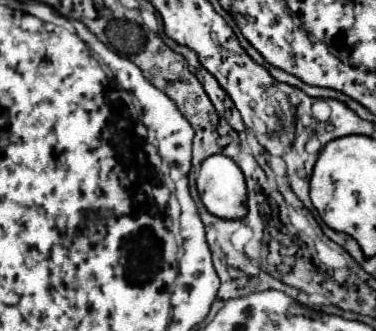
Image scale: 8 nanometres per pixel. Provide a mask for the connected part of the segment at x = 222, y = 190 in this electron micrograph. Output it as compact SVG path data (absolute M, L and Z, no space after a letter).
M211 155L201 163L197 189L205 209L227 221L247 215L247 187L243 171L225 155Z

